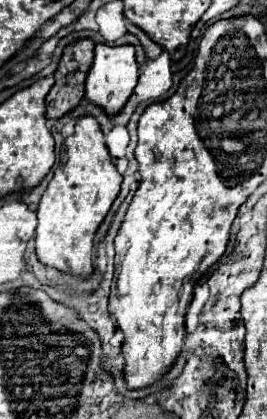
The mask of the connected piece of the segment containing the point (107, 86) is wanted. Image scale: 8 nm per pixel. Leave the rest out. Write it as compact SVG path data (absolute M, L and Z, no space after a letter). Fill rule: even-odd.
M97 45L95 61L85 81L85 97L89 103L101 107L109 117L113 117L125 107L127 99L133 93L133 87L137 85L137 79L139 79L139 67L135 61L135 49L131 45L121 45L121 47Z

